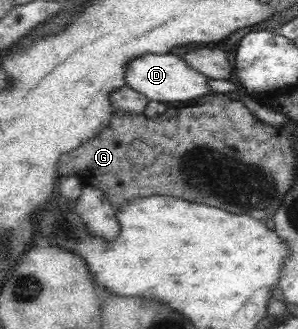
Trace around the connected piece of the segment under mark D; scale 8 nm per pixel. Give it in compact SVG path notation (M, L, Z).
M144 53L143 56L133 59L125 69L125 85L155 102L189 101L189 99L197 100L201 96L208 96L212 93L207 86L208 80L180 57L168 53Z

